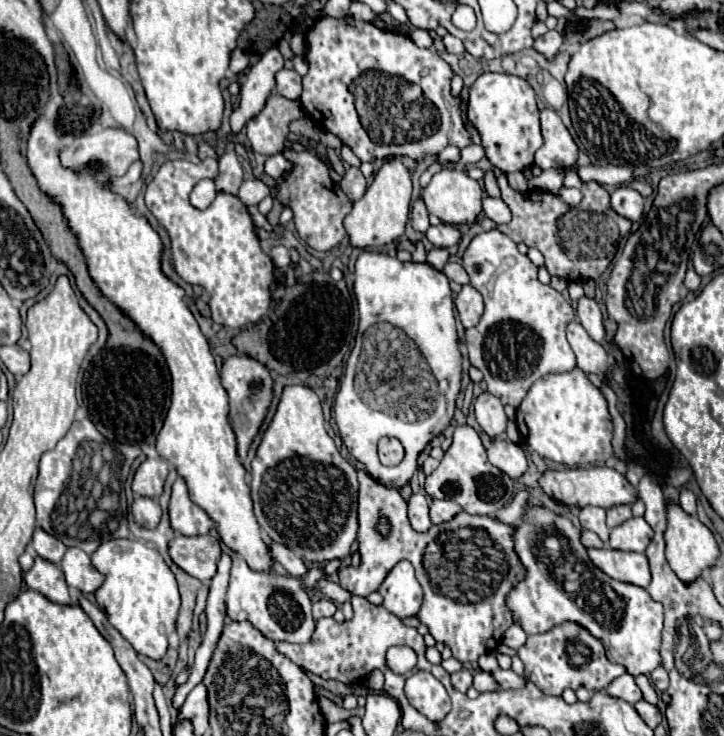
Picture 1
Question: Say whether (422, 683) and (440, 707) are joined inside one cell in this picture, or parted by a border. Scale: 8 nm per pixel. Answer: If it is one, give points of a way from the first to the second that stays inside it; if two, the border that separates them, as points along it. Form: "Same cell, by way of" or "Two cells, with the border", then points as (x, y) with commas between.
Same cell, by way of (434, 708)

